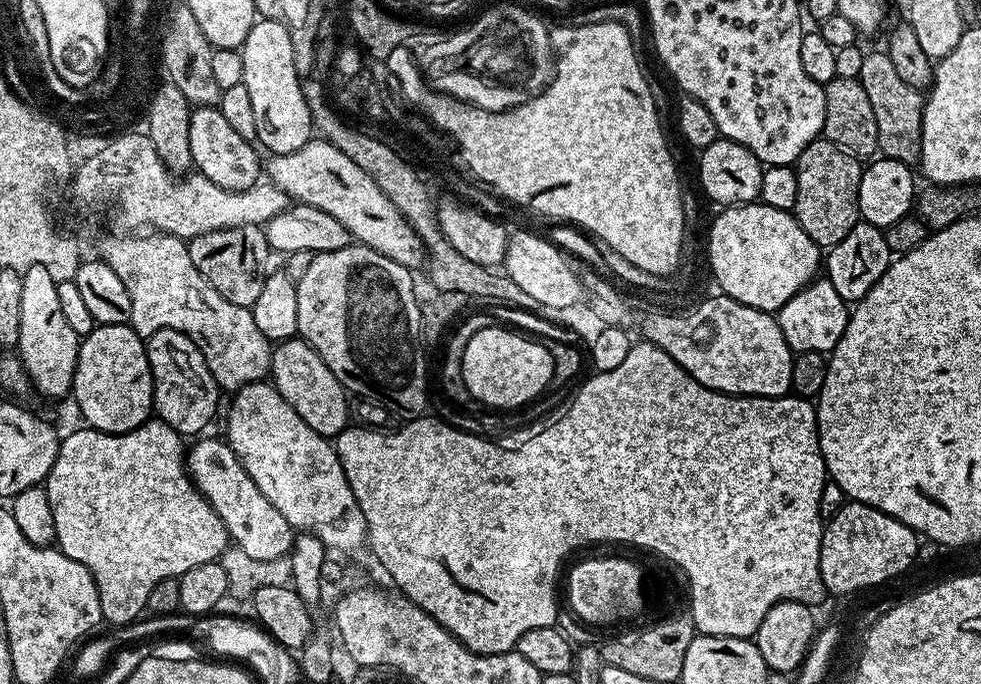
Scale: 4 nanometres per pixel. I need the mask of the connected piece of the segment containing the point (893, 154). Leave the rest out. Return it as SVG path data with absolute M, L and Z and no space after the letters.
M869 51L862 62L859 82L870 98L874 108L874 117L878 126L879 151L887 159L897 160L909 166L920 159L922 146L922 118L924 117L925 97L921 89L910 86L898 75L894 62L890 62L887 51Z

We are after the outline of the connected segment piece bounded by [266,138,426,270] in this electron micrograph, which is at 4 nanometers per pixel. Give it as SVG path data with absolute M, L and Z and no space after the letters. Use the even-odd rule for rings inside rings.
M313 138L306 146L302 146L302 150L281 156L269 155L266 176L293 201L318 206L318 210L326 210L326 214L338 218L338 222L350 230L353 241L373 248L378 254L409 270L416 270L419 264L421 267L425 263L424 244L410 222L378 188L370 174L366 174L361 166L356 166L330 141Z

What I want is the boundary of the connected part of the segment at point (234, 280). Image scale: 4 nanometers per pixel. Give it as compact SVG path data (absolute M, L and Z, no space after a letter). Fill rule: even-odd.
M240 225L214 230L189 239L187 246L194 270L198 270L198 274L202 274L202 278L206 278L206 282L226 298L226 302L234 302L234 306L239 308L251 308L254 302L258 302L258 293L270 271L270 249L263 227Z

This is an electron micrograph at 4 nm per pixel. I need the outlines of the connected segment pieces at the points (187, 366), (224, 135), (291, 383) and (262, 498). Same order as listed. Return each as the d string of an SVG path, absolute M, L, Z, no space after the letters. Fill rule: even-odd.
M163 328L147 337L148 361L152 371L152 407L155 415L179 432L181 437L195 437L216 412L216 379L210 374L198 346L186 334Z
M196 106L191 109L189 118L189 150L191 167L197 173L226 191L244 191L261 183L262 156L253 141L241 138L222 118L219 107Z
M299 338L277 343L272 350L271 383L319 436L335 438L349 427L350 396L310 344Z
M227 439L199 440L186 452L188 475L196 489L204 495L206 502L210 502L218 518L222 518L231 543L246 550L250 558L258 558L262 562L285 559L292 550L294 529L290 522L286 522L286 518L282 518L282 514L278 514L278 510L270 506L266 494L262 494L262 490L254 486L254 478L246 474L242 462L238 462Z

